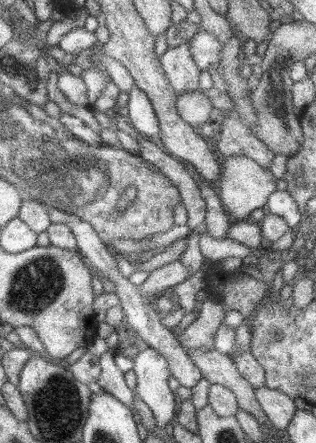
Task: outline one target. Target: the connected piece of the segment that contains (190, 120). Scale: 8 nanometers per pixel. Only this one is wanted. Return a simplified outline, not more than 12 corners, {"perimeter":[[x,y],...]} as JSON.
{"perimeter":[[201,90],[176,97],[179,117],[194,129],[210,123],[212,106]]}

